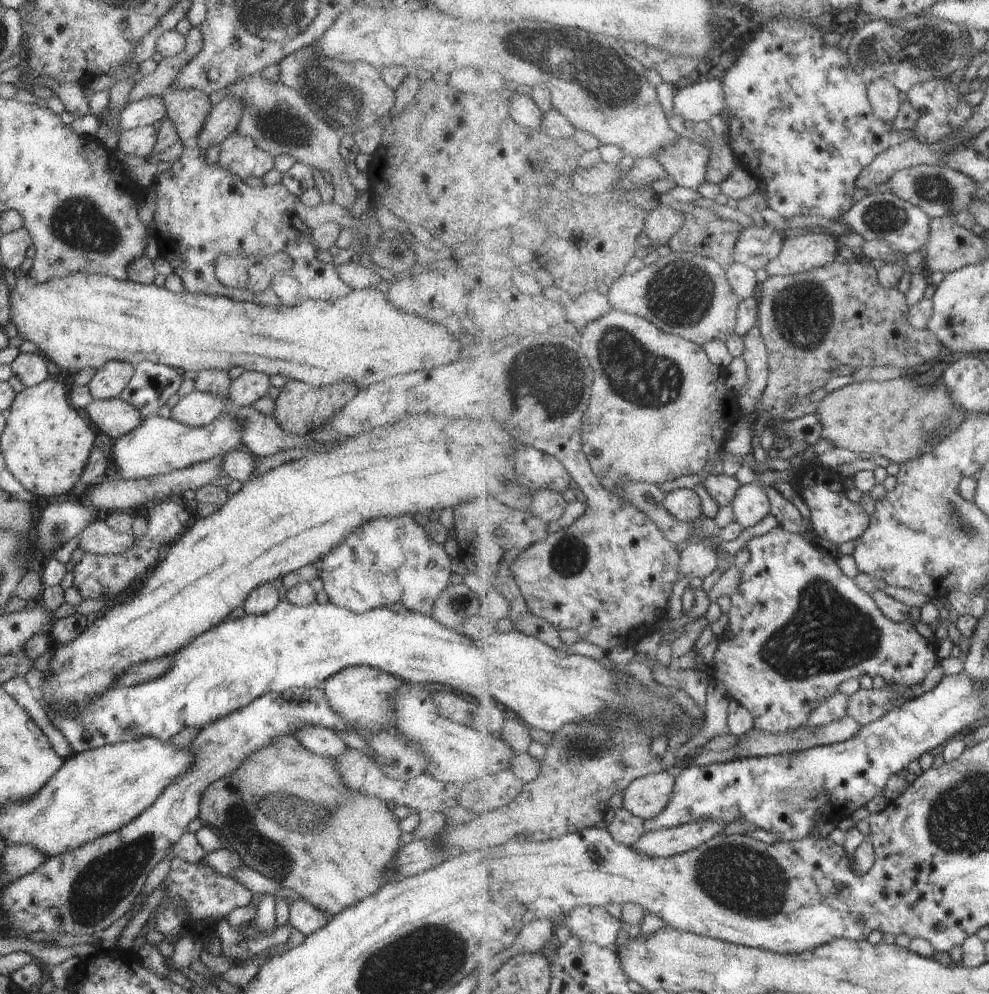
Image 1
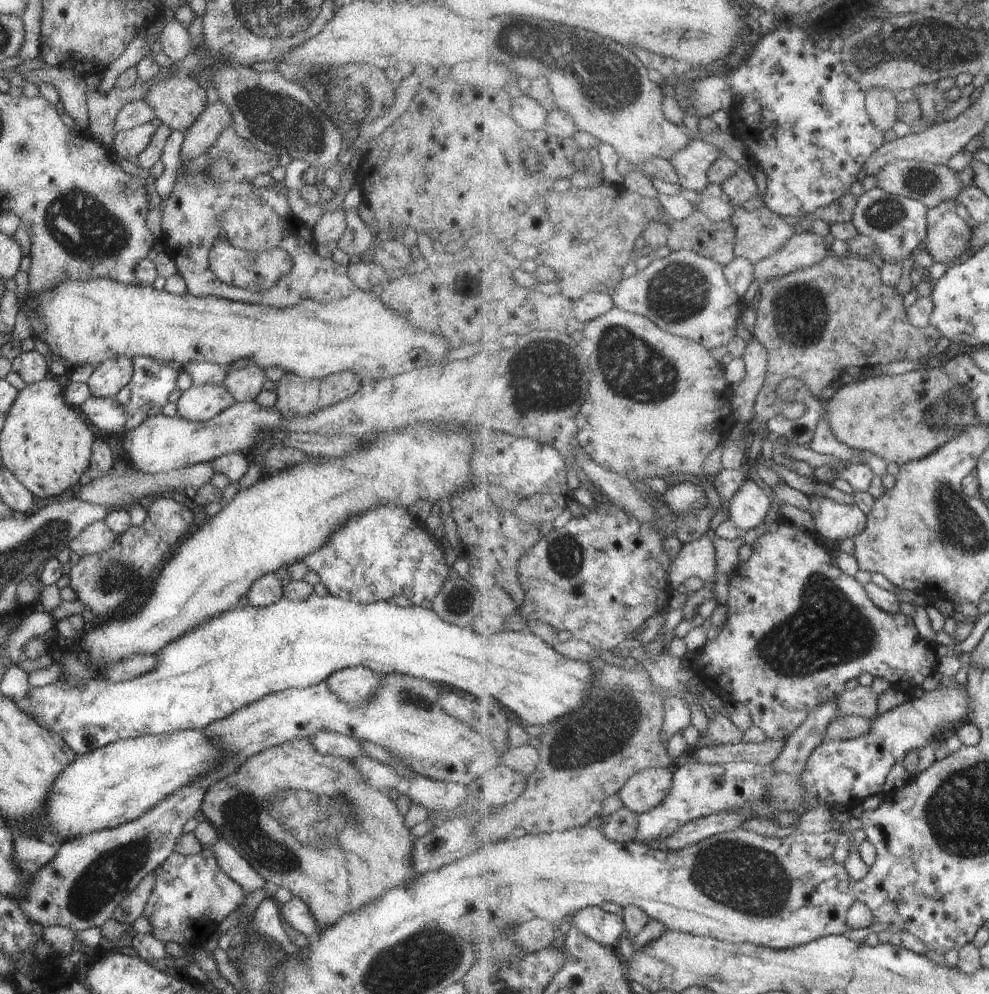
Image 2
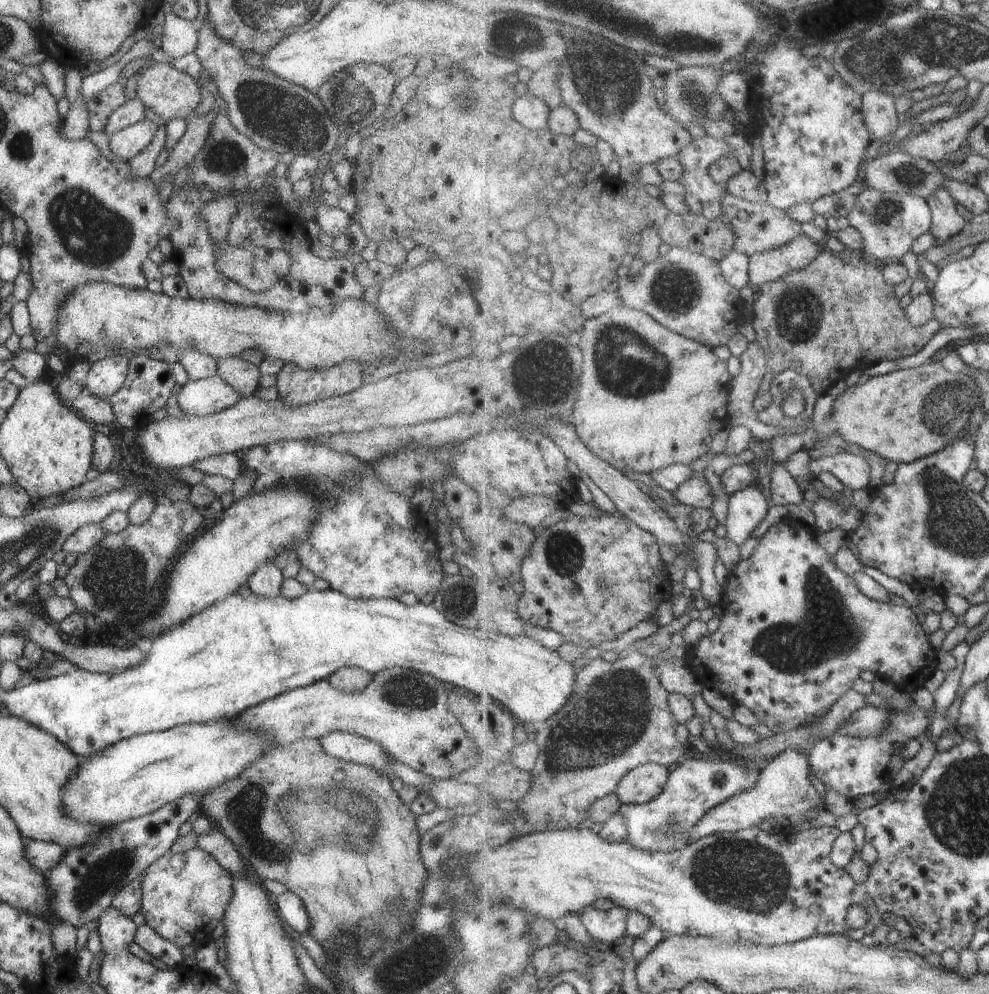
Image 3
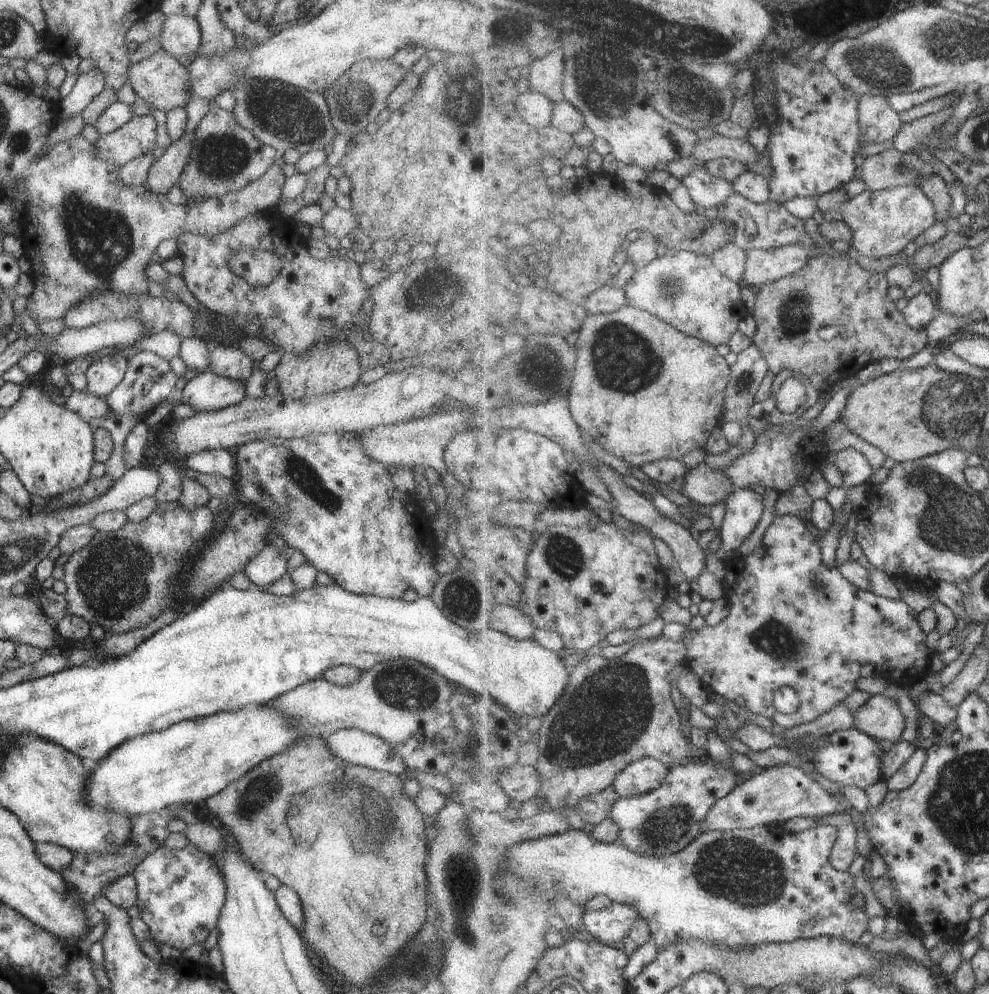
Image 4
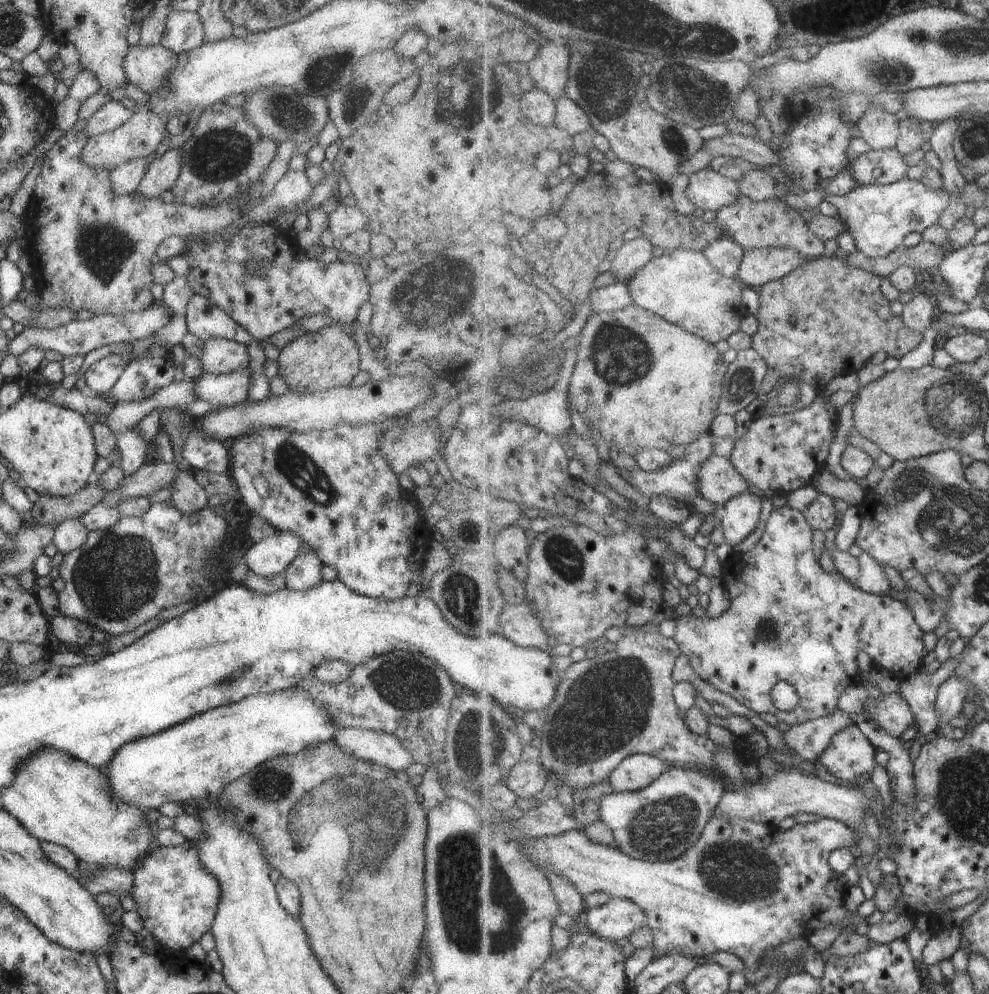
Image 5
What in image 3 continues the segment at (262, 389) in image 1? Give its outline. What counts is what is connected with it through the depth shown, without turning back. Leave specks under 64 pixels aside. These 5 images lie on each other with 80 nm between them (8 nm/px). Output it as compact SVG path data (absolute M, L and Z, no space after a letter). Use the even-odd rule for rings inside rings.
M238 356L215 360L217 376L238 392L239 399L255 395L261 377L257 365L243 362Z

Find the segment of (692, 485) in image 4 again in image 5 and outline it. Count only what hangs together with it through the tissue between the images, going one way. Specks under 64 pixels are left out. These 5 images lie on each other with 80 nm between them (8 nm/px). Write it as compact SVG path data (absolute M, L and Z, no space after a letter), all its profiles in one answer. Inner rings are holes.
M712 455L699 472L699 494L713 504L724 506L750 490L755 489L737 472L733 462L723 456Z

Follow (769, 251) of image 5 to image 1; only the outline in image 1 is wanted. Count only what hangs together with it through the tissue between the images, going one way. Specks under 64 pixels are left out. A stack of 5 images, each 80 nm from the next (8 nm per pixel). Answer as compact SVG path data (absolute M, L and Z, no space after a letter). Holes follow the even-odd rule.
M829 231L817 234L807 233L798 237L787 235L781 254L775 260L772 260L765 267L765 270L768 276L789 276L804 273L834 263L839 259L839 255L837 254L839 249L840 243L837 237L830 234Z

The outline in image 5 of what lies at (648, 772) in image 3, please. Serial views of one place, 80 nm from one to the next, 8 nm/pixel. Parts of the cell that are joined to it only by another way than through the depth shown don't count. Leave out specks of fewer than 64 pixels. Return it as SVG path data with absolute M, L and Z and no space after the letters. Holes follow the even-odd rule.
M635 754L623 760L609 776L614 792L636 792L653 784L669 769L665 761L649 754Z

